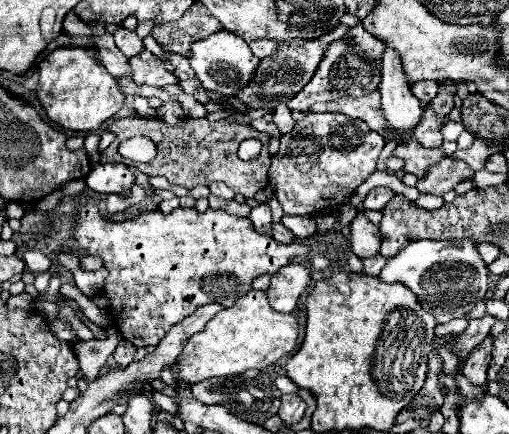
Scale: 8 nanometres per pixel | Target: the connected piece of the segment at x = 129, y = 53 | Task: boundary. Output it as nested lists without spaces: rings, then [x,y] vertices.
[[[120,26],[120,30],[114,34],[114,40],[116,40],[116,46],[122,50],[122,54],[126,58],[134,58],[136,54],[140,54],[144,50],[144,44],[142,40],[136,36],[136,32],[132,30],[124,30]]]

